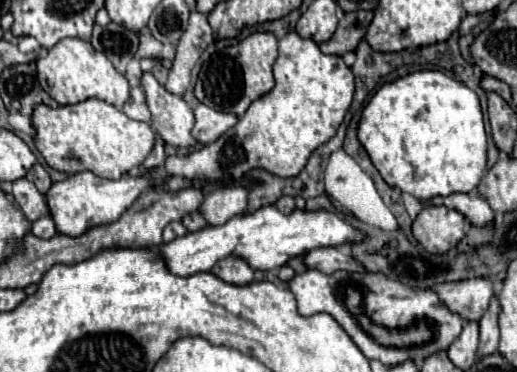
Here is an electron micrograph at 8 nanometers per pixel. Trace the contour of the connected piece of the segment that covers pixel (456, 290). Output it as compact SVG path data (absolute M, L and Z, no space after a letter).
M484 278L444 282L430 290L438 294L438 302L442 302L442 306L446 306L454 314L460 314L464 320L480 320L494 294L492 282Z

